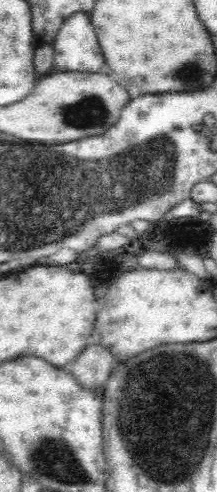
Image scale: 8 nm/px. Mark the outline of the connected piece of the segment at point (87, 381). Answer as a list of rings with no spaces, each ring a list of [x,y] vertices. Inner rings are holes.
[[[89,342],[66,369],[75,376],[81,386],[100,392],[114,363],[113,354],[107,348]]]

